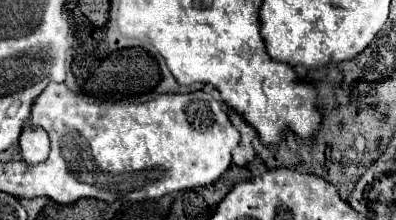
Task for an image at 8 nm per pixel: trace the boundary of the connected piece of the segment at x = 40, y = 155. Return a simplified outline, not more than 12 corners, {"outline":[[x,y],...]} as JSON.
{"outline":[[26,124],[20,152],[28,164],[44,162],[50,140],[40,126]]}

